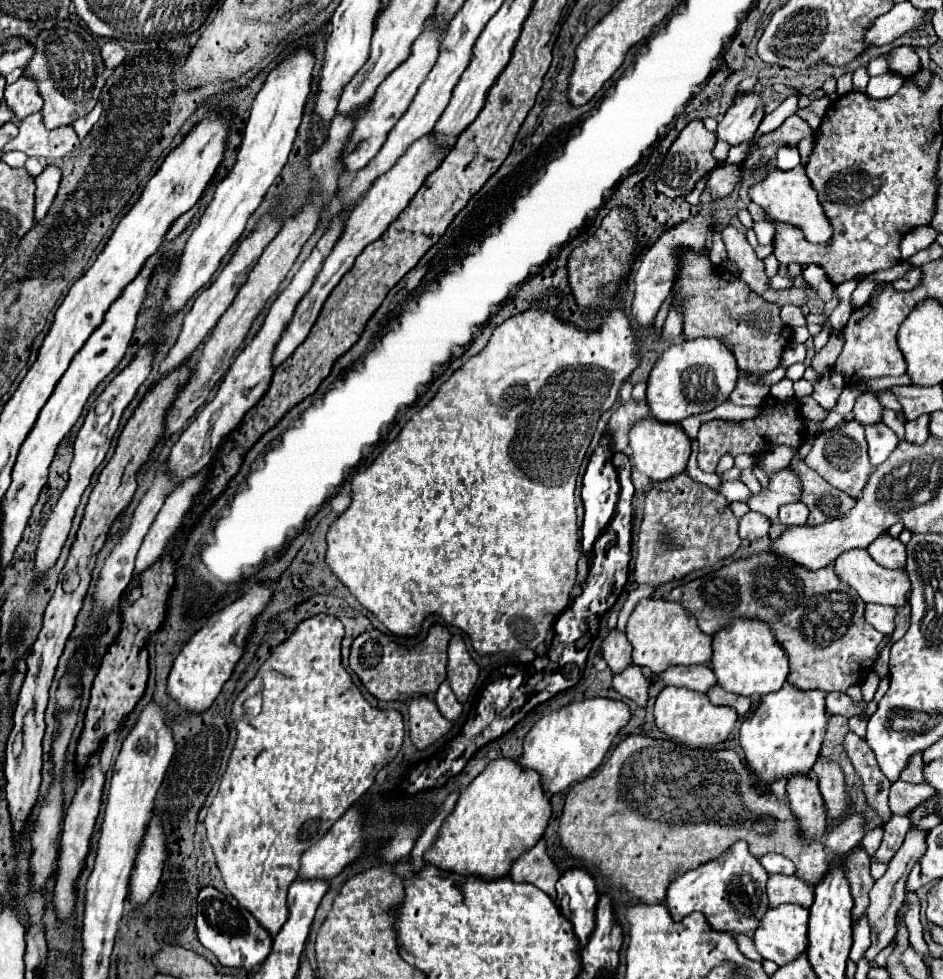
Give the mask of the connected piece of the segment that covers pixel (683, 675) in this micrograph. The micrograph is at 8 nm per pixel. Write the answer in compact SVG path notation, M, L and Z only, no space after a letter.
M708 665L668 667L666 671L654 675L654 679L658 679L664 687L666 685L686 687L686 689L700 691L700 693L706 693L712 685L716 685L716 677L714 677L714 673L712 673L712 669Z

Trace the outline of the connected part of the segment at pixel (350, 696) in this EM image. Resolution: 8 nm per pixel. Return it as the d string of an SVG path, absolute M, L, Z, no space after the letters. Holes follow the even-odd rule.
M316 615L316 617L308 617L304 621L298 623L298 627L292 631L292 635L280 643L276 649L272 649L270 657L262 663L260 671L256 673L256 677L244 687L244 691L236 697L234 705L232 705L232 721L234 721L234 727L238 731L238 737L236 737L236 743L234 743L234 749L232 749L232 755L228 759L228 765L226 765L226 771L222 775L222 781L220 781L220 789L210 805L210 811L206 815L206 831L208 831L208 841L212 845L212 851L214 851L214 857L216 857L216 865L222 873L222 879L228 887L228 891L238 899L238 903L242 907L246 907L258 921L260 925L274 937L282 925L286 923L288 919L288 907L286 907L286 891L288 891L288 885L294 881L296 877L296 871L298 871L298 861L300 861L300 855L312 847L320 837L326 835L326 831L334 825L334 821L338 821L346 809L360 799L362 793L366 793L370 789L370 785L374 783L374 777L378 775L378 771L390 763L396 755L398 755L398 749L402 745L402 737L404 737L404 723L402 723L402 715L400 711L396 709L374 709L360 693L360 689L354 685L354 681L350 679L348 671L342 667L342 659L340 659L340 643L342 643L342 637L344 637L344 625L334 617L334 615ZM260 693L262 695L262 711L260 715L252 717L252 719L242 719L242 703L244 699L252 697Z

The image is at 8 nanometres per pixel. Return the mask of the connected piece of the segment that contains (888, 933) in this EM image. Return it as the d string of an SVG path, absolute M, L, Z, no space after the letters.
M912 827L908 833L906 833L906 839L902 843L902 847L898 849L898 853L894 855L894 859L890 861L888 865L888 871L884 873L882 879L878 879L874 883L874 887L870 889L870 905L868 905L868 921L870 921L870 927L872 927L872 945L870 949L866 951L866 959L874 959L894 937L896 933L896 927L894 927L894 919L898 915L898 911L902 909L904 905L904 893L906 893L906 875L910 875L910 867L914 867L914 859L918 859L918 855L922 855L922 851L926 849L926 831L924 829L918 829L918 827Z

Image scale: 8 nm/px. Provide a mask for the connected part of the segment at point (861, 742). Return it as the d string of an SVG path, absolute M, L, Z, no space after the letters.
M848 731L844 737L844 751L852 761L856 775L862 779L862 791L868 807L880 817L882 823L888 823L892 817L888 807L888 791L892 783L882 775L866 739Z

